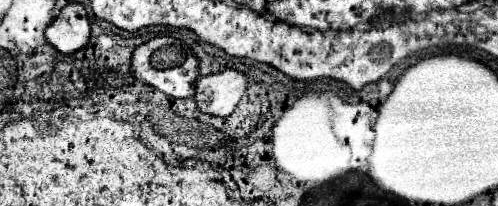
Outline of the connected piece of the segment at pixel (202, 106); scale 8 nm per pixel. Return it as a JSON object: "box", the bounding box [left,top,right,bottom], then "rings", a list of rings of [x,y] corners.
{"box":[194,70,248,118],"rings":[[[224,70],[218,74],[208,74],[196,78],[196,88],[194,88],[194,102],[198,110],[228,118],[238,100],[242,98],[244,90],[248,86],[248,78],[242,72],[236,70]]]}

